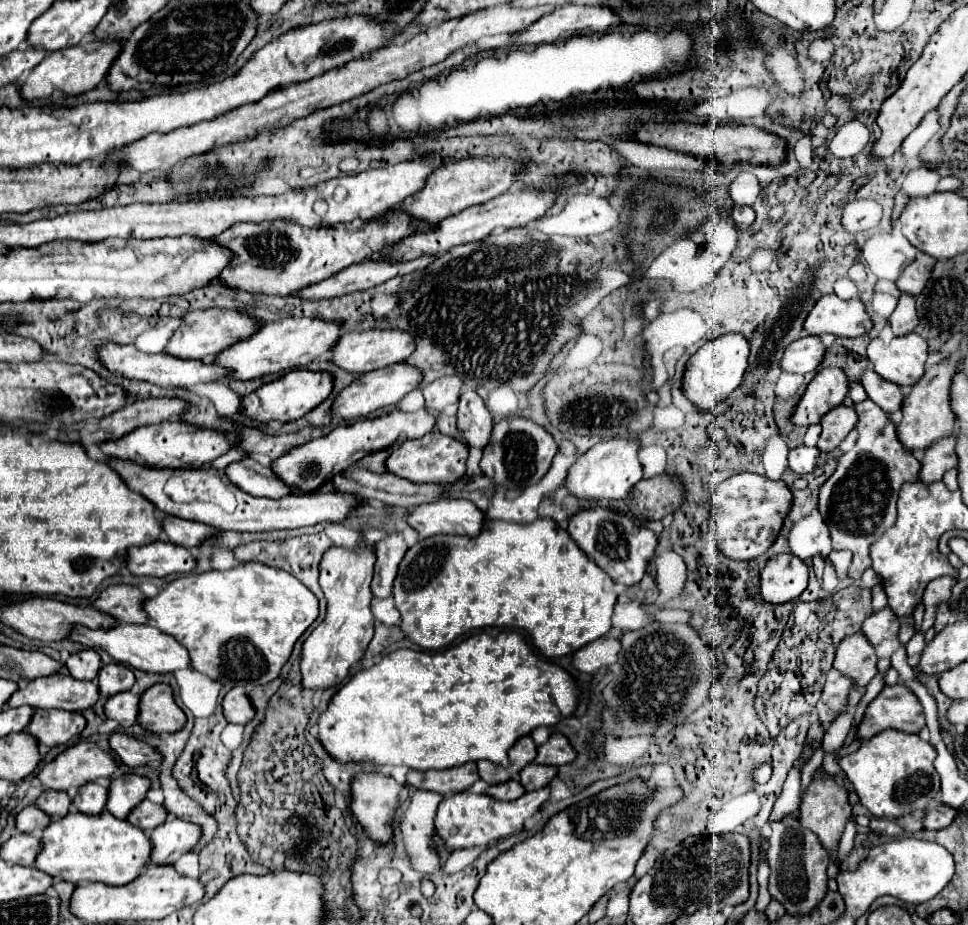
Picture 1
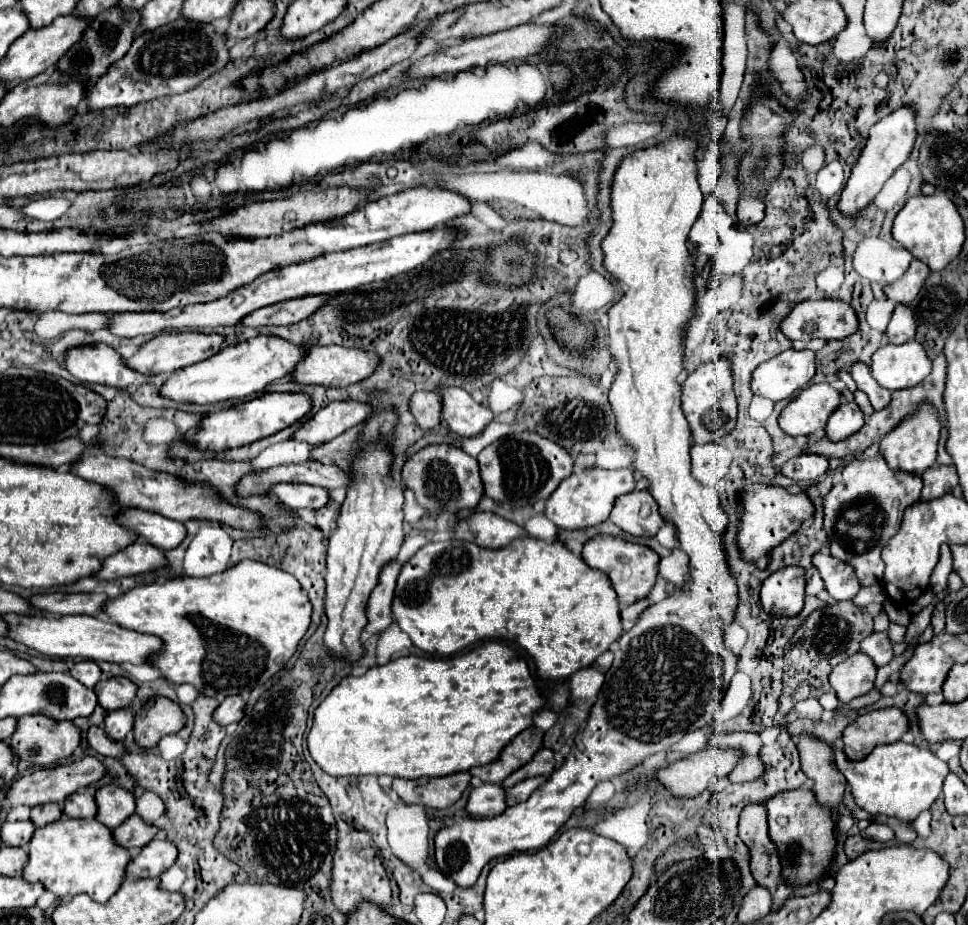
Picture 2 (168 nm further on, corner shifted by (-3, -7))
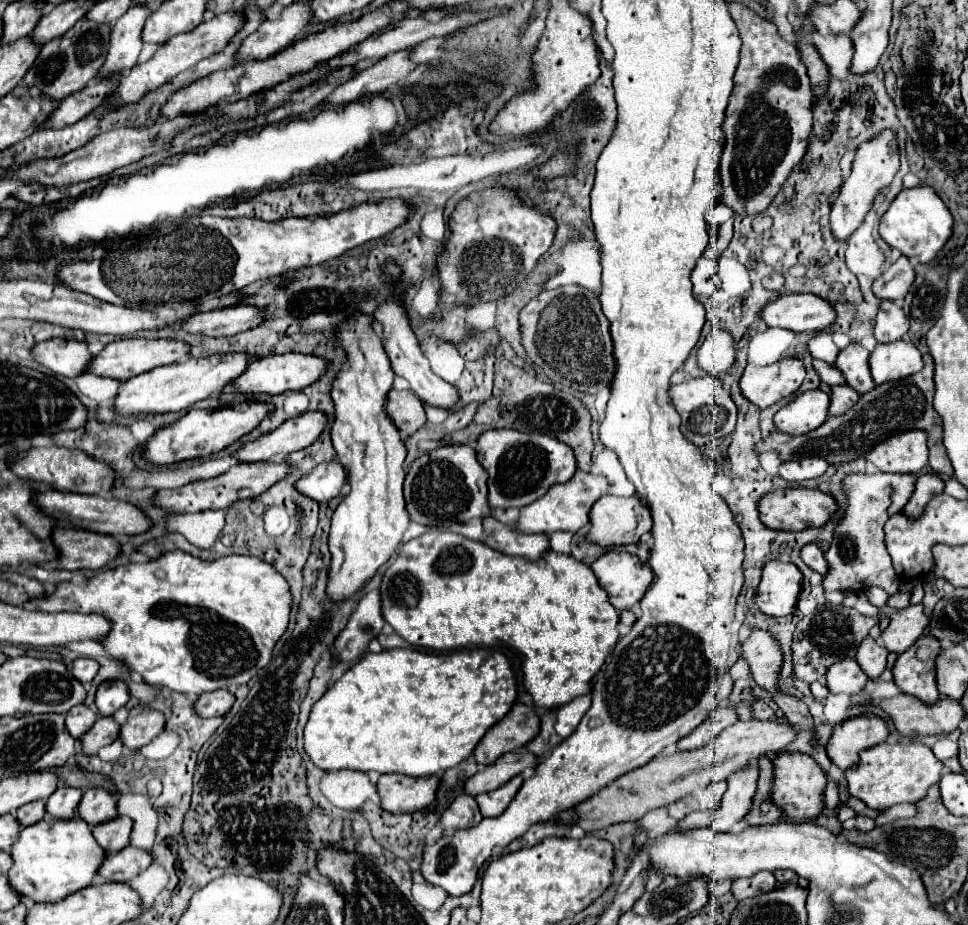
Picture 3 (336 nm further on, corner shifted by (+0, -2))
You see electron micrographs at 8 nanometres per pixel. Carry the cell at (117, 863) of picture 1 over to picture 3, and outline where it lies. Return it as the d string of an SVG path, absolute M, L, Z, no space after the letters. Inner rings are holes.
M46 815L32 827L24 827L18 841L12 845L10 855L14 859L14 865L8 871L12 887L18 889L22 895L34 899L36 903L56 903L88 887L106 859L106 851L96 843L90 825L84 819L56 819L52 815Z

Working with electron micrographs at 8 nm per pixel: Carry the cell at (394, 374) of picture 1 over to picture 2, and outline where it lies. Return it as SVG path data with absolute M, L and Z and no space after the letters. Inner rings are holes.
M331 402L317 414L313 414L303 426L293 434L293 440L305 442L309 446L325 444L339 436L341 432L349 430L351 426L361 424L369 414L369 406L361 402Z

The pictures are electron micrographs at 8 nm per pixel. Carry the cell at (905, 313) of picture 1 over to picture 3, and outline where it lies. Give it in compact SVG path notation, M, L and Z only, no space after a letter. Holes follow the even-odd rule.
M882 301L878 309L878 321L874 325L874 337L878 343L892 343L902 339L908 331L908 319L896 301Z

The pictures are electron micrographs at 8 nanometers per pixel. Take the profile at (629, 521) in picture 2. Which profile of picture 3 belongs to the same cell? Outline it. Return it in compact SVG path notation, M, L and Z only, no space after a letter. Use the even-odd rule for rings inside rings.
M604 495L600 497L592 511L590 511L590 531L586 533L588 541L598 543L602 547L620 547L636 543L644 533L652 529L652 513L648 509L648 503L642 501L638 495L632 497L616 497L616 495Z

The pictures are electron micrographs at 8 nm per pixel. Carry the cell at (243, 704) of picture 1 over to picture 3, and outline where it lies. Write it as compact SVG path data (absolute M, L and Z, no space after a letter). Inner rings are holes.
M212 691L212 693L204 693L198 697L196 701L196 713L200 717L224 717L232 705L236 701L236 695L230 691Z

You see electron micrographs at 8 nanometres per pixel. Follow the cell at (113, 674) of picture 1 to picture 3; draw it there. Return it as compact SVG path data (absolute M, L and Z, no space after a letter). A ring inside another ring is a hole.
M108 679L98 685L96 707L102 715L114 715L114 711L126 705L128 699L130 699L130 691L124 679Z

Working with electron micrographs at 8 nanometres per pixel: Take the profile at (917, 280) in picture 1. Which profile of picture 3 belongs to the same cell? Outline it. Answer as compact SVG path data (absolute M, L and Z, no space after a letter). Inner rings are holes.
M902 255L884 275L880 275L880 279L874 281L872 291L878 299L902 301L912 283L914 283L914 269L910 261Z

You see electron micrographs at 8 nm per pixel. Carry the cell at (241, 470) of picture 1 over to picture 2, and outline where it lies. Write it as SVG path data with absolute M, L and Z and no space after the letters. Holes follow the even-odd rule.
M277 484L271 488L279 496L279 502L287 508L313 508L319 510L329 502L329 492L319 486L309 484Z

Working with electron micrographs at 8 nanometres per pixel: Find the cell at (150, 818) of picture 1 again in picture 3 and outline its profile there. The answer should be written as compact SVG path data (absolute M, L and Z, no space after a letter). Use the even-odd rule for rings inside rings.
M118 815L116 819L110 819L106 823L100 823L92 827L94 839L104 847L108 853L122 851L130 845L130 831L132 831L132 819L126 815Z

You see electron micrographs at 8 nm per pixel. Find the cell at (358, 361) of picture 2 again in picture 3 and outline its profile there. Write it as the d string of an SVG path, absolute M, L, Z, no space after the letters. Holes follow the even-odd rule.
M284 353L284 355L268 355L254 363L250 363L248 371L236 379L234 385L238 385L244 393L268 393L278 395L286 391L300 391L312 383L316 383L324 373L328 371L328 361L318 355L306 355L306 353Z

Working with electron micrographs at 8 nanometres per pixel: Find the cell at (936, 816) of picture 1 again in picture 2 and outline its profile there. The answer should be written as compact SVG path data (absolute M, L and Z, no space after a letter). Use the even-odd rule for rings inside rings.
M925 810L925 812L921 812L915 820L911 820L909 824L913 826L913 830L919 834L919 836L929 836L931 832L931 826L929 826L929 822L931 822L931 814L929 814L929 810Z

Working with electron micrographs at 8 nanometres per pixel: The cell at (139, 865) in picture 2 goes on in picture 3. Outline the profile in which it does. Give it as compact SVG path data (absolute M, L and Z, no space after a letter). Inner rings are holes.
M126 847L118 853L110 853L104 861L104 867L100 867L100 875L110 881L132 881L136 875L140 875L144 869L148 869L152 863L152 853L138 847Z

